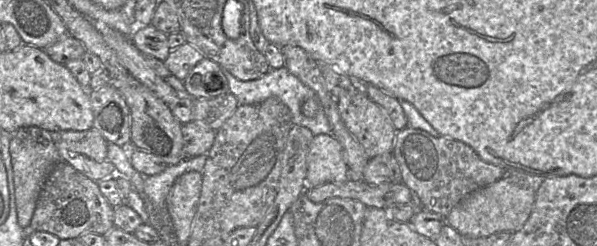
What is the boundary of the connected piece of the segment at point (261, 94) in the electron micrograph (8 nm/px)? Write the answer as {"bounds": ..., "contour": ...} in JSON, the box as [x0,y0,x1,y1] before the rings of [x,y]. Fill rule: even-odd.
{"bounds":[221,66,332,136],"contour":[[[221,66],[221,70],[228,80],[229,92],[231,92],[237,98],[239,105],[259,104],[270,97],[275,97],[288,107],[294,125],[307,127],[311,130],[314,136],[320,134],[330,134],[332,132],[330,123],[320,103],[318,112],[314,117],[306,117],[303,115],[301,111],[303,102],[306,99],[315,97],[317,95],[311,88],[304,85],[295,75],[293,75],[286,66],[279,69],[271,69],[261,78],[249,81],[237,79],[223,66]]]}

